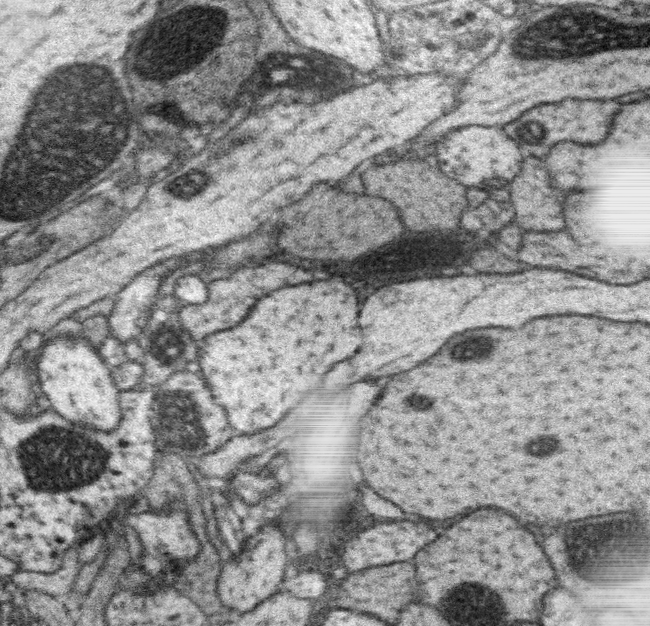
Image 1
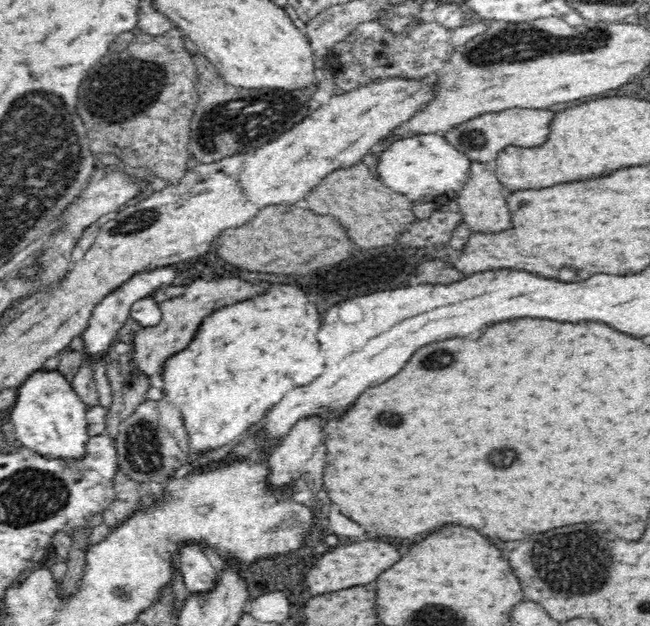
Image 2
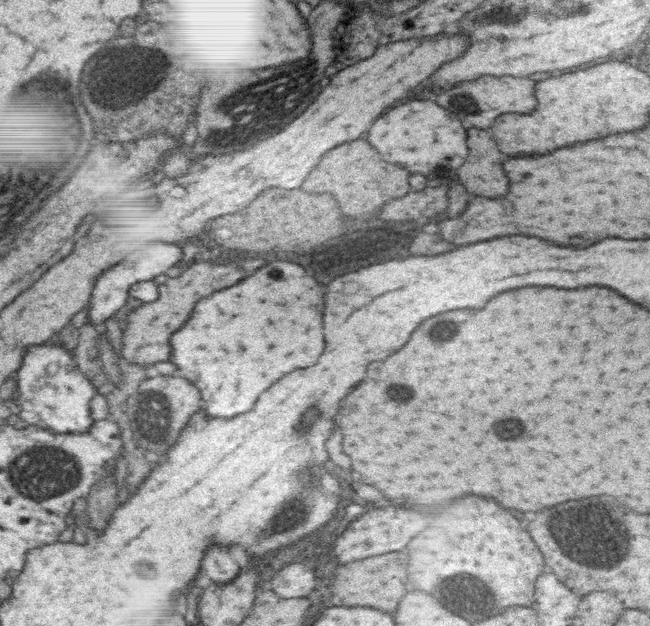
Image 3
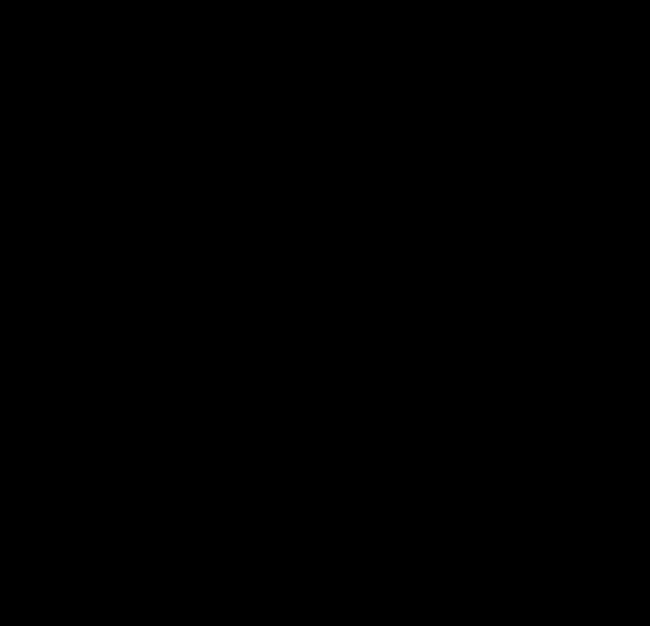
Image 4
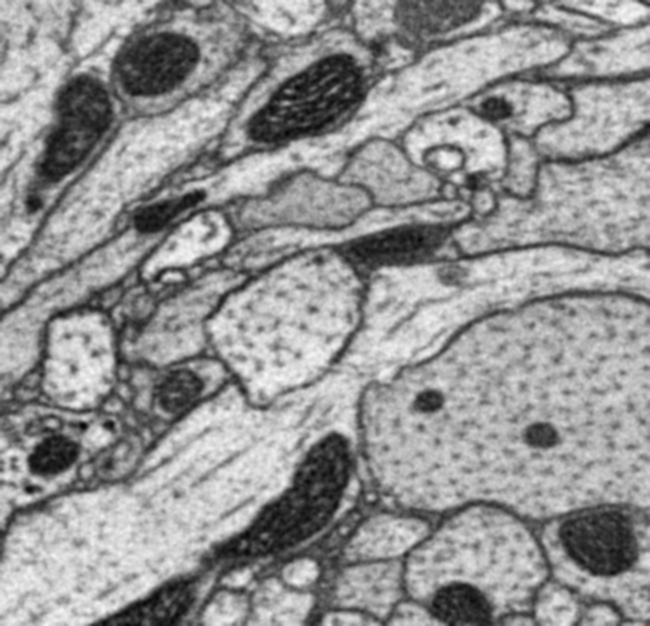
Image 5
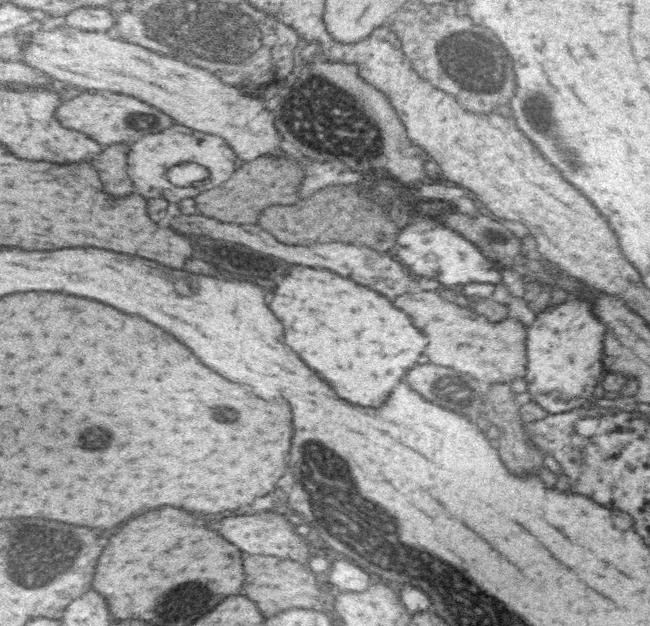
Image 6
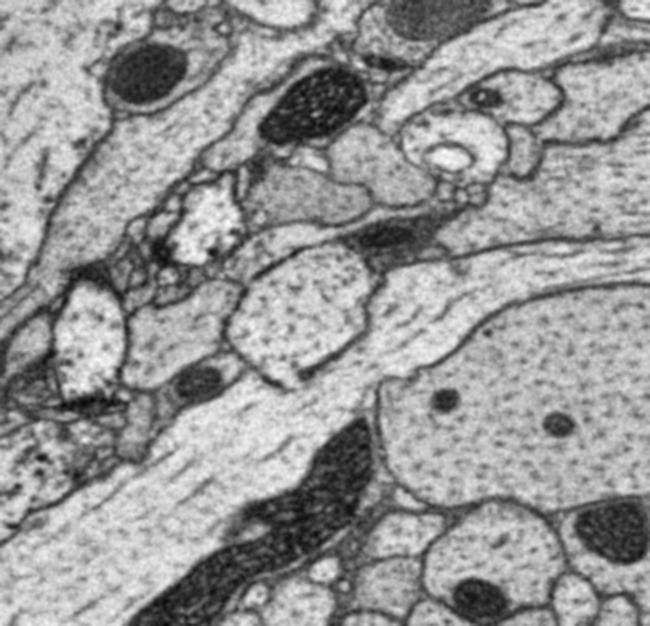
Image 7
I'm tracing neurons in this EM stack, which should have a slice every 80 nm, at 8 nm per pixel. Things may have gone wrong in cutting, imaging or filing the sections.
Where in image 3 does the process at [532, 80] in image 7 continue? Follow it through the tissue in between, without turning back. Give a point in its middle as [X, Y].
[479, 105]

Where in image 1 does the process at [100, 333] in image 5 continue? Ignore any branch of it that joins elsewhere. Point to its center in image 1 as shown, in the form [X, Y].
[78, 383]

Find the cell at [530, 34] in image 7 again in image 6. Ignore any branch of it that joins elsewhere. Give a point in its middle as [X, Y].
[88, 60]

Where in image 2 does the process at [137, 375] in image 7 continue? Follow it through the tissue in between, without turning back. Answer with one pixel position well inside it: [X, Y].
[182, 317]

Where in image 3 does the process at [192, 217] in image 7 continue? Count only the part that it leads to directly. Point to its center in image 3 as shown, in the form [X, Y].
[112, 293]

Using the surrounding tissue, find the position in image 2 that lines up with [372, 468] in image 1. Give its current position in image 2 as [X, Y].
[336, 487]

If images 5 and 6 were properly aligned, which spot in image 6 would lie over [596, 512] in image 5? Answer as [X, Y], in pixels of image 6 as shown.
[43, 524]

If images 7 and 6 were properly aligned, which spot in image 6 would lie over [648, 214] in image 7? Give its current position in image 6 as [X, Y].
[1, 226]

